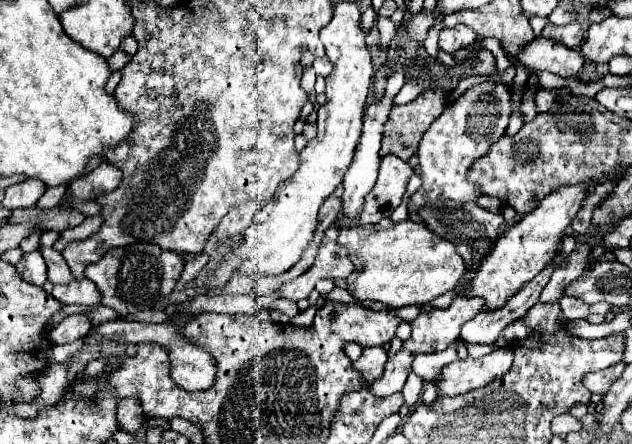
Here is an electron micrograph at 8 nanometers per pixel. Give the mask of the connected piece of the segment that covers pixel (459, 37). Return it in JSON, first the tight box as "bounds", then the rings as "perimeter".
{"bounds":[439,25,477,55],"perimeter":[[[457,25],[453,29],[441,29],[441,35],[439,35],[439,47],[449,55],[453,55],[459,49],[471,47],[475,43],[477,43],[477,35],[467,25]]]}

